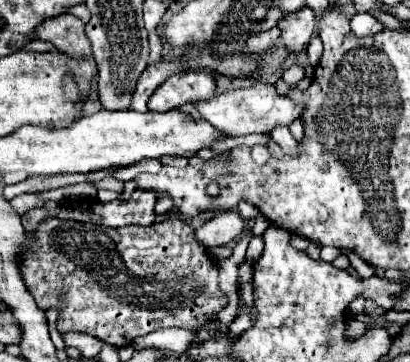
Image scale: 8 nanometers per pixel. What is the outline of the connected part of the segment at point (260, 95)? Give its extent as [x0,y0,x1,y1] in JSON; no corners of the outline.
[195,83,305,135]

